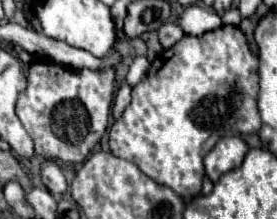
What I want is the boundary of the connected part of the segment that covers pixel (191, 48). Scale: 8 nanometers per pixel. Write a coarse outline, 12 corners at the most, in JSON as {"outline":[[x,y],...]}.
{"outline":[[221,26],[157,56],[109,130],[181,198],[223,136],[257,134],[259,74]]}

